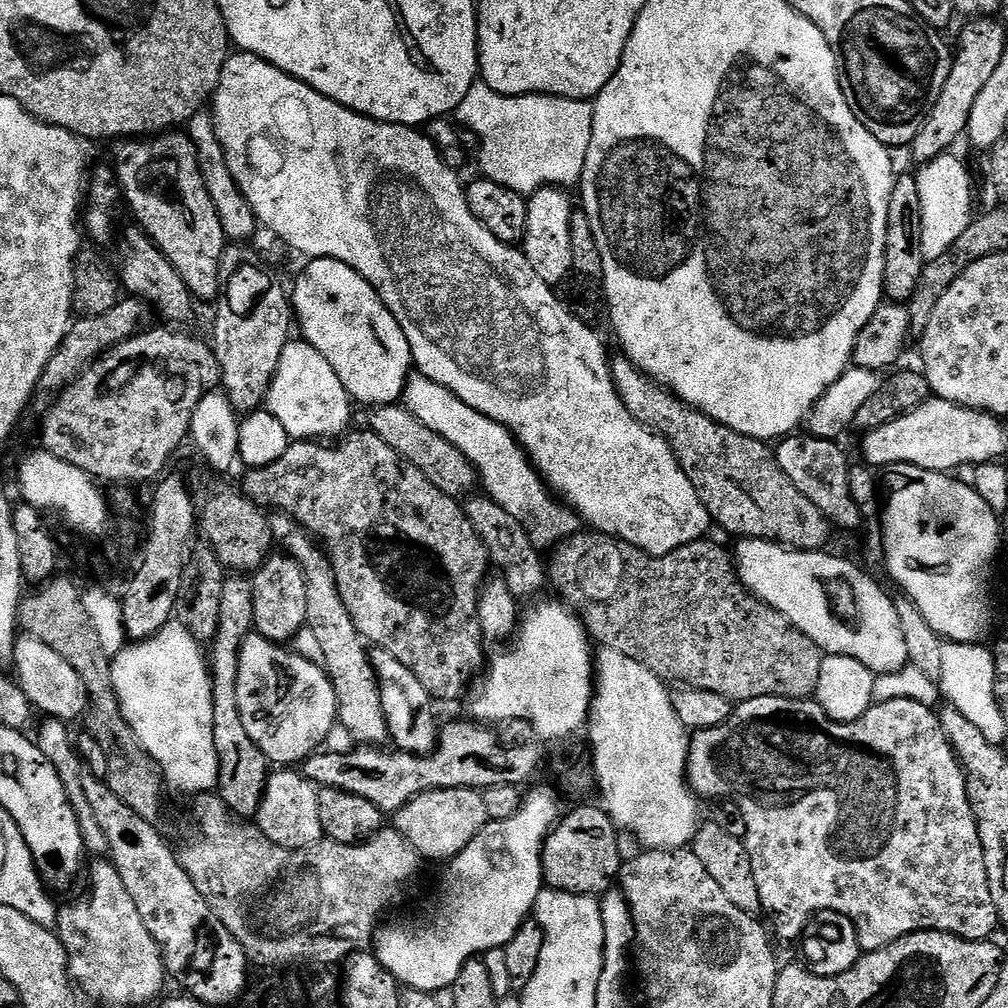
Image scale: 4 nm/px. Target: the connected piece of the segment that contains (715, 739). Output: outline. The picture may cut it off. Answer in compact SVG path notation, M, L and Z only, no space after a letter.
M763 696L762 698L754 698L753 700L745 700L737 703L732 712L732 717L726 722L722 722L722 726L714 726L713 728L701 728L691 733L688 741L688 782L692 786L692 791L697 797L705 798L709 796L713 802L721 800L732 800L738 806L742 806L742 814L746 814L746 826L748 834L746 843L748 845L748 853L750 860L754 866L754 880L758 882L758 892L760 894L760 903L765 909L776 915L776 920L780 923L780 936L784 940L799 941L804 935L804 929L811 922L813 916L819 912L837 912L843 916L849 916L854 922L856 933L860 939L860 947L864 952L876 952L880 948L890 946L890 942L898 942L898 938L909 936L915 932L949 932L952 936L960 936L964 940L988 940L996 932L996 928L1001 927L999 910L996 908L996 899L992 897L992 888L988 885L988 862L984 850L984 841L982 834L976 825L976 815L972 812L972 805L968 801L968 778L963 768L960 767L959 760L956 759L956 750L952 743L948 740L942 726L940 725L940 717L931 707L923 705L922 702L916 700L890 700L884 703L873 703L868 709L868 713L862 718L858 718L854 722L838 722L832 720L830 714L826 714L826 710L822 710L822 706L814 698L806 700L795 700L794 698L786 698L785 696Z

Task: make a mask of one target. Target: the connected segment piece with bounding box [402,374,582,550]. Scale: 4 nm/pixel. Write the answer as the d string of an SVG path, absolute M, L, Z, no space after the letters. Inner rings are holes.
M419 374L409 375L402 403L422 426L434 430L434 434L442 434L446 442L458 446L458 450L466 454L476 468L483 491L498 502L498 506L510 510L510 514L518 518L536 548L551 550L581 531L580 517L544 483L543 476L536 471L535 464L528 459L528 453L509 428L466 406L466 402L446 386L438 386L438 382L430 382L430 378Z

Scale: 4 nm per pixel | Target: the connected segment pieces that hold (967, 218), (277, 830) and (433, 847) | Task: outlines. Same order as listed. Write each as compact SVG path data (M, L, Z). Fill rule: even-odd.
M945 154L923 165L915 173L922 198L922 250L925 261L942 258L965 233L974 219L972 212L972 176L956 154Z
M276 770L268 777L268 785L260 809L254 817L255 823L278 846L286 846L290 850L302 850L325 839L322 826L322 814L318 810L320 797L317 785L304 777L300 770Z
M439 788L418 794L406 806L394 813L394 826L420 852L425 861L453 860L462 850L466 850L474 838L487 824L490 823L486 814L486 802L483 795L475 788Z

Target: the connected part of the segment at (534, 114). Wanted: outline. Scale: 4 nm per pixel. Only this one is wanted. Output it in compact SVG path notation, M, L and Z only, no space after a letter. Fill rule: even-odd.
M477 82L462 98L458 109L459 123L469 128L480 139L484 149L480 152L480 168L487 179L498 182L525 198L539 188L563 188L579 185L584 177L584 167L588 161L588 151L592 141L594 108L586 100L567 100L561 96L503 96L483 82Z

